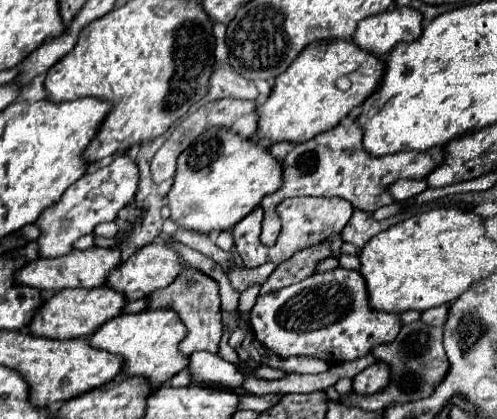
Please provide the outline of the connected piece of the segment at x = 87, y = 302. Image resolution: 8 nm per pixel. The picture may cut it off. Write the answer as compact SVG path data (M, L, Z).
M103 285L97 289L61 289L57 295L47 299L47 303L37 311L33 321L29 323L29 333L47 339L73 339L73 337L89 337L101 323L115 319L123 313L127 299L123 293L113 291Z

